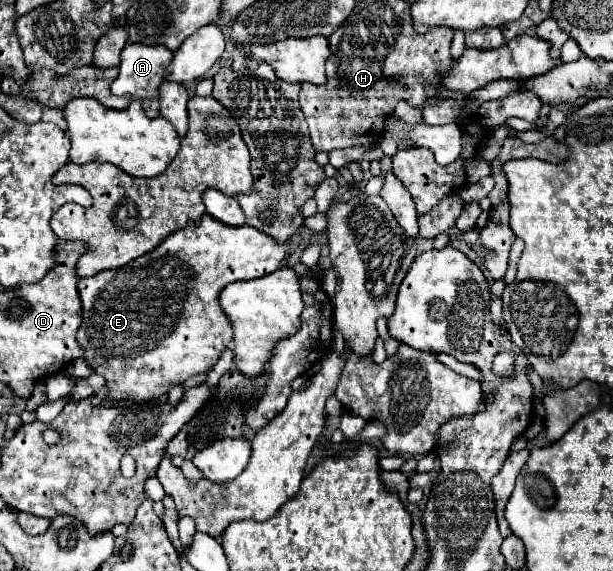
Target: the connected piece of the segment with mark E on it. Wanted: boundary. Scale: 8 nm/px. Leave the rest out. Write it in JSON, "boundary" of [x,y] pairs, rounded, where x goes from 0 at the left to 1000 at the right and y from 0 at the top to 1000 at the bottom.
{"boundary":[[[331,375],[325,389],[282,406],[253,438],[227,448],[207,466],[132,487],[129,518],[135,525],[135,567],[126,581],[126,595],[139,613],[139,630],[175,665],[181,680],[178,697],[253,701],[312,658],[341,651],[380,595],[377,560],[361,546],[357,532],[361,508],[377,494],[426,487],[449,476],[462,466],[471,438],[471,420],[452,424],[439,410],[406,399],[403,392],[370,396]]]}

